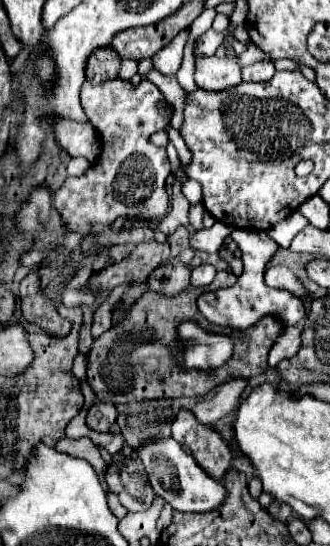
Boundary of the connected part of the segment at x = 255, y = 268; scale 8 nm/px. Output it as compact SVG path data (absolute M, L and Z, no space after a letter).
M234 229L230 237L242 249L244 271L238 277L236 285L226 287L226 289L218 289L218 291L202 293L198 297L200 313L208 321L212 321L220 327L234 327L234 329L248 329L250 325L258 323L262 317L278 317L278 321L282 321L284 325L296 325L306 315L304 307L302 307L302 301L296 295L292 295L290 291L274 289L274 287L268 287L264 283L266 263L276 253L278 245L268 237L266 231L258 231L258 229Z

